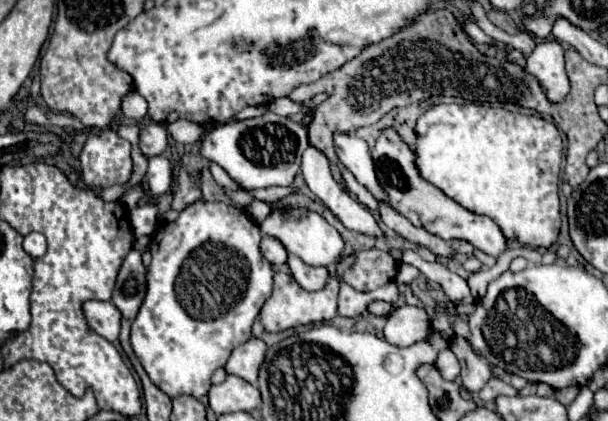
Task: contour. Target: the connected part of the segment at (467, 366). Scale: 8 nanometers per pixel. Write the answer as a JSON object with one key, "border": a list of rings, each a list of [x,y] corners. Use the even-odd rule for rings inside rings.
{"border":[[[452,337],[450,349],[460,359],[460,365],[462,365],[462,385],[468,391],[480,391],[492,377],[490,365],[484,359],[480,359],[472,351],[470,343],[466,339],[462,339],[462,337]]]}

